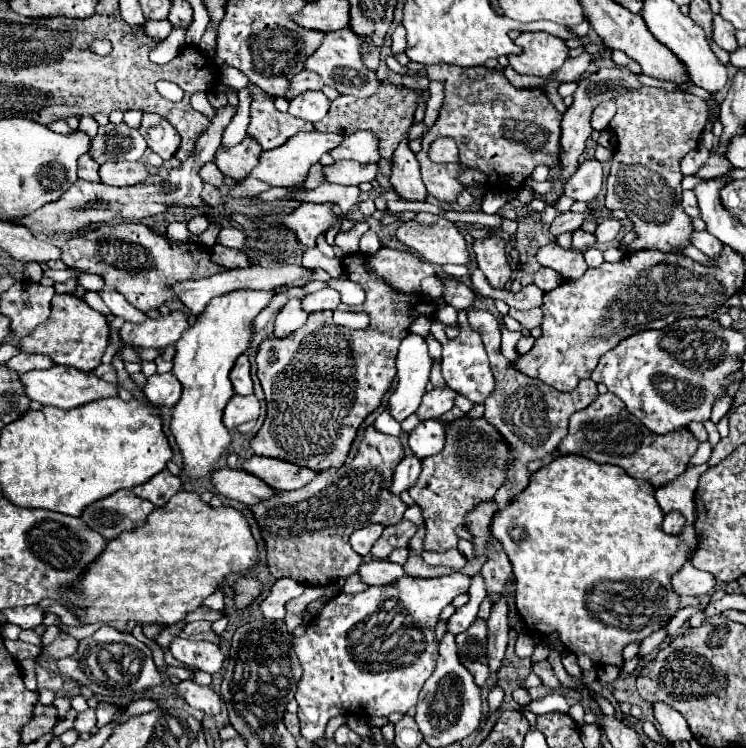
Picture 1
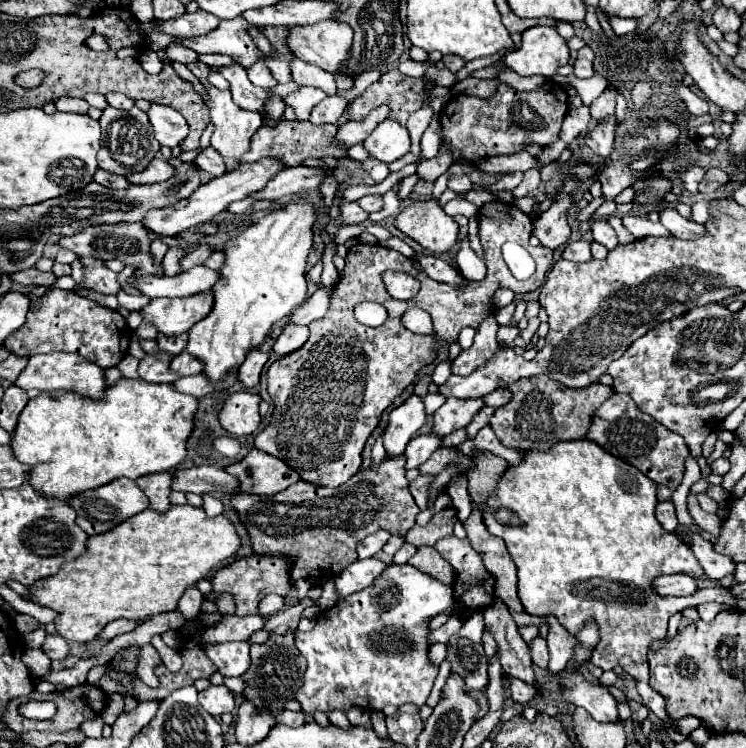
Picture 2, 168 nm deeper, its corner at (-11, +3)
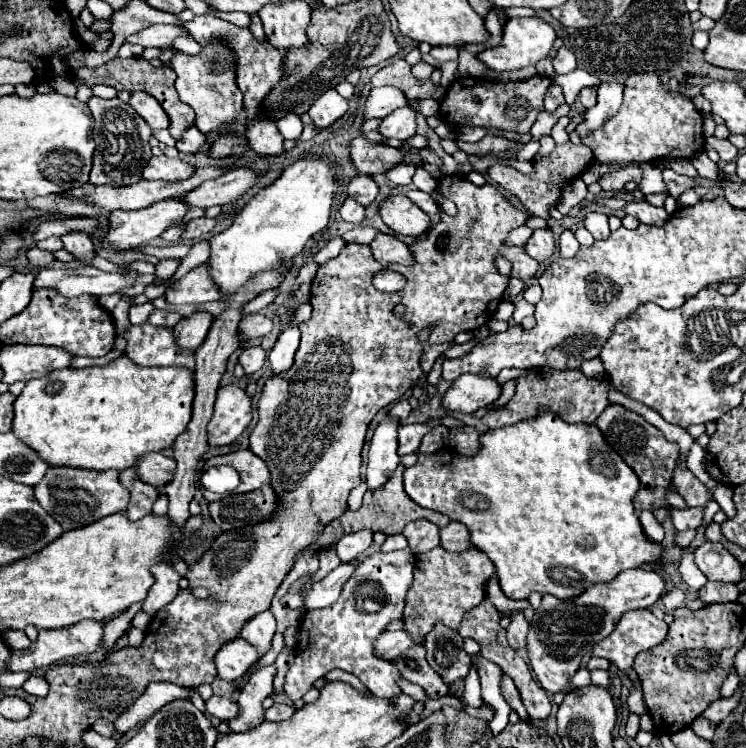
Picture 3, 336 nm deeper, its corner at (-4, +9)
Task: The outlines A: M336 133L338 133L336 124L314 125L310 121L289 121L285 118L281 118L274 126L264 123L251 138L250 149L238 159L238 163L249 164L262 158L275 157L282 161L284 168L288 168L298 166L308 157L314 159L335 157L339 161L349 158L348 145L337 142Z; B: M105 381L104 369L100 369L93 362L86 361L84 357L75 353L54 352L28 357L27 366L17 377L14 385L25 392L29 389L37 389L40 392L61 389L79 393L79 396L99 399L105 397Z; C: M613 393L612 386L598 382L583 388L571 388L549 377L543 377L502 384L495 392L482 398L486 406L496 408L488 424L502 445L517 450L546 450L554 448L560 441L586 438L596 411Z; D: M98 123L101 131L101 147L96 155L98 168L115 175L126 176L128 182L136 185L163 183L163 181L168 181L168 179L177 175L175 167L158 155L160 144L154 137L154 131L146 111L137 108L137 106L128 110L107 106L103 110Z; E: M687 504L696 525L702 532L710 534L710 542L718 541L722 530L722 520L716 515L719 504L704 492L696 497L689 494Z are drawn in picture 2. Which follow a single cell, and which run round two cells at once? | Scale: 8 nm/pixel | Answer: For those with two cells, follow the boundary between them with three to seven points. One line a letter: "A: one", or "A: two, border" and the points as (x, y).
A: one
B: one
C: two, border (501, 387), (505, 387), (510, 391), (511, 398), (496, 408)
D: two, border (158, 157), (154, 157), (142, 171), (129, 173), (126, 176)
E: two, border (697, 496), (696, 499), (699, 506), (706, 512), (715, 515)

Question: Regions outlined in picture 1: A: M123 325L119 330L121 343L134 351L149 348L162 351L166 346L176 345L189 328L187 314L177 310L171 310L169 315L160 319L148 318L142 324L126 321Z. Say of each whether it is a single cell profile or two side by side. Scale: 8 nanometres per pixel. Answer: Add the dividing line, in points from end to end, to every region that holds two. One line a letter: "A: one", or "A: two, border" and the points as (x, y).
A: one

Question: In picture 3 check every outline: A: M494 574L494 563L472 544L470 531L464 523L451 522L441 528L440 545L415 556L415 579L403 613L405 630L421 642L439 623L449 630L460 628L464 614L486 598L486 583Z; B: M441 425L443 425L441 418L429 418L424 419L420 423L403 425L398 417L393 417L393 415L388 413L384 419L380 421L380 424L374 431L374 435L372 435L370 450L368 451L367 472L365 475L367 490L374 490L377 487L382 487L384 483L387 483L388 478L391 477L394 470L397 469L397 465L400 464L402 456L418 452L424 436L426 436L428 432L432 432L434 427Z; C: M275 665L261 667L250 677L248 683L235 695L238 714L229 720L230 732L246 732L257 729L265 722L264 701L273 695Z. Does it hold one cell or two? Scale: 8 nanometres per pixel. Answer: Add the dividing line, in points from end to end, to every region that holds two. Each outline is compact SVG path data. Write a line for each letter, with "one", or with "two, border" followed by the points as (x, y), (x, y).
A: two, border (440, 545), (455, 552), (474, 548)
B: two, border (400, 423), (397, 426), (396, 451), (401, 457)
C: one

